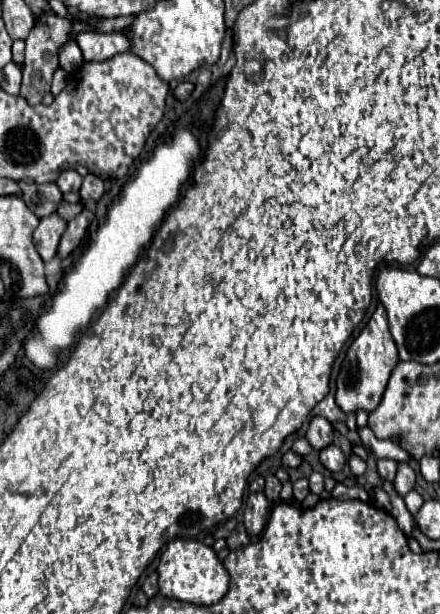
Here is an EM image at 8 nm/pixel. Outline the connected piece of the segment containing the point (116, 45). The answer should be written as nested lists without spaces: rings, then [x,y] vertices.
[[[79,32],[77,34],[77,44],[83,50],[83,58],[85,62],[101,62],[101,60],[109,60],[111,56],[119,54],[119,52],[127,52],[129,50],[129,40],[121,34],[99,34],[99,32]]]

